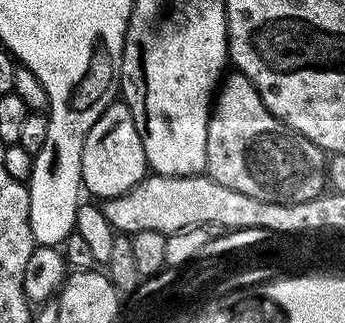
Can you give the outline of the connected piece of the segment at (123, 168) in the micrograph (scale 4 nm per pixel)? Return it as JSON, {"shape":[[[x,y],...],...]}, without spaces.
{"shape":[[[122,100],[112,102],[94,120],[94,128],[86,132],[86,144],[82,144],[82,176],[83,189],[93,194],[93,199],[103,200],[122,196],[134,188],[149,173],[146,152],[142,148],[142,136],[138,132],[138,124],[134,124],[134,116],[130,108]]]}

